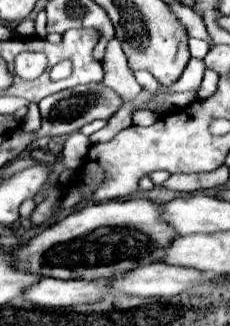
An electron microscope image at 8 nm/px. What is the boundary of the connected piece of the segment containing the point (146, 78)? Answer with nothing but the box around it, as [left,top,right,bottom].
[134,70,160,92]

